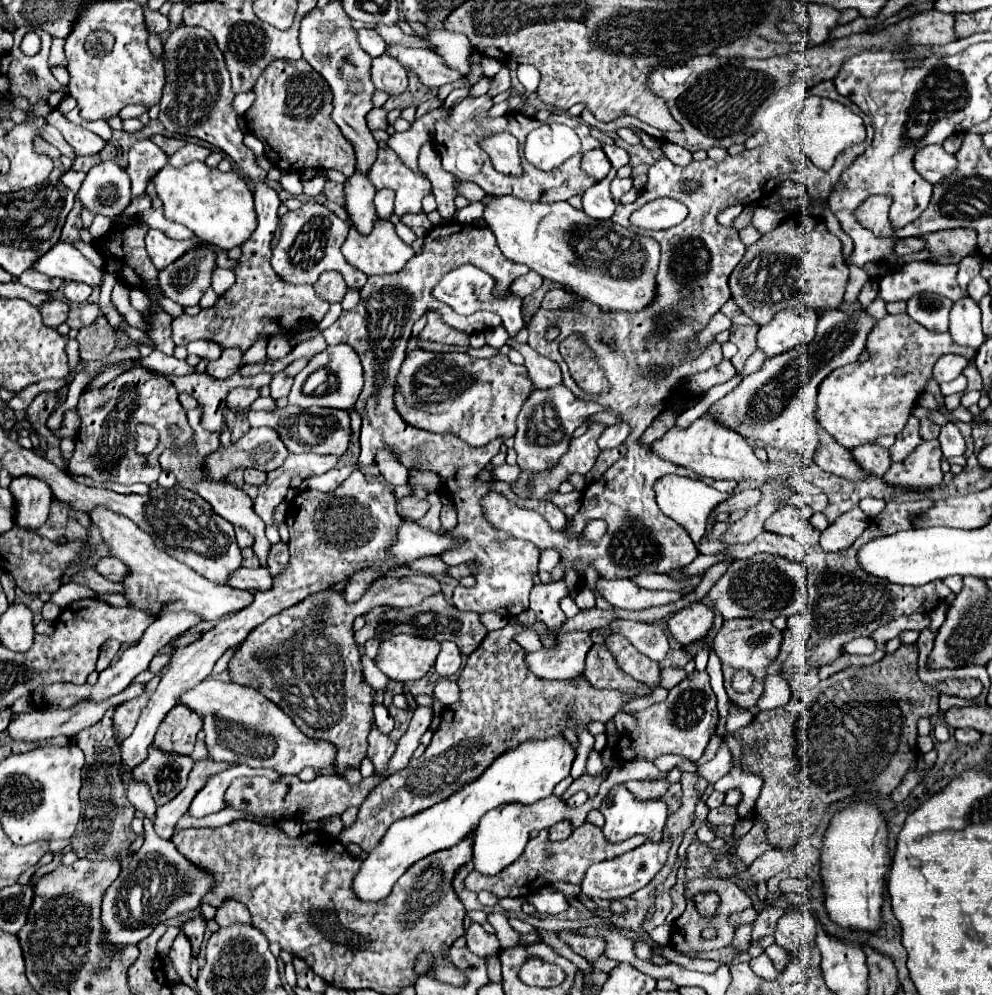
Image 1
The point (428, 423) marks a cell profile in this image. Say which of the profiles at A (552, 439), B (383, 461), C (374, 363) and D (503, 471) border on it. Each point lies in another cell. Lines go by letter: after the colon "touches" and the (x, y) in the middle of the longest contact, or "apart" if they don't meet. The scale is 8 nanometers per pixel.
A: touches (519, 412)
B: apart
C: touches (420, 427)
D: apart

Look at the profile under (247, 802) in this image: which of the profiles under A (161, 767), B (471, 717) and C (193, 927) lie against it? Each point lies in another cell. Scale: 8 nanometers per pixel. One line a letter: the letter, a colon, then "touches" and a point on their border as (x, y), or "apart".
A: apart
B: touches (367, 794)
C: apart

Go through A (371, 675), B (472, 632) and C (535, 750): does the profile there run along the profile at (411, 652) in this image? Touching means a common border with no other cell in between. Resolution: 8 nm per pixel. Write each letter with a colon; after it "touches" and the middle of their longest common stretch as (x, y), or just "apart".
A: touches (381, 670)
B: touches (413, 635)
C: apart

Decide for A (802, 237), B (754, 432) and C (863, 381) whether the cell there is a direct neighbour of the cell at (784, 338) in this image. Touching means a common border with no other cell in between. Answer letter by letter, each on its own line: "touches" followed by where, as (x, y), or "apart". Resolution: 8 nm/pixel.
A: touches (787, 308)
B: touches (800, 343)
C: apart

